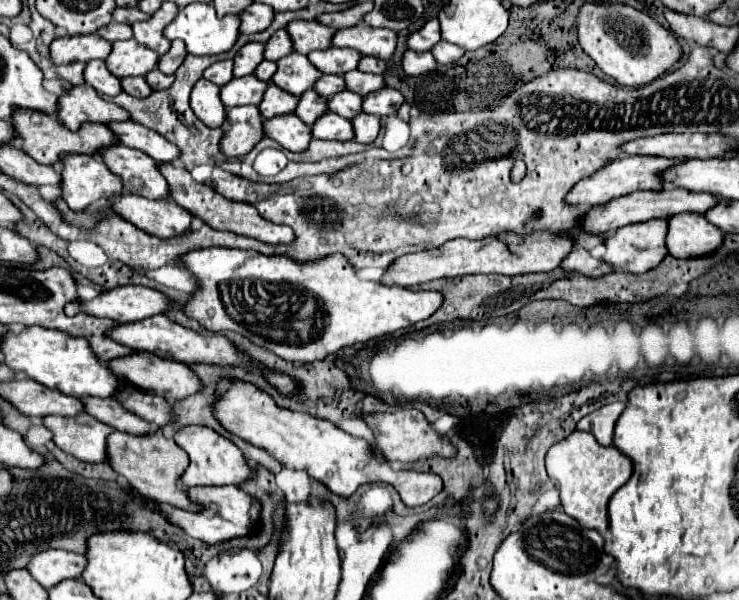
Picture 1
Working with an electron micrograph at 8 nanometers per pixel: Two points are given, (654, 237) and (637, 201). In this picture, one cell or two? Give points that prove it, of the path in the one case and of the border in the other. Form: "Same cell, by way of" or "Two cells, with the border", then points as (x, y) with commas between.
Two cells, with the border (604, 235), (617, 232), (618, 228), (622, 228), (622, 226), (627, 226), (628, 224), (646, 222), (646, 220), (651, 219), (665, 219)

